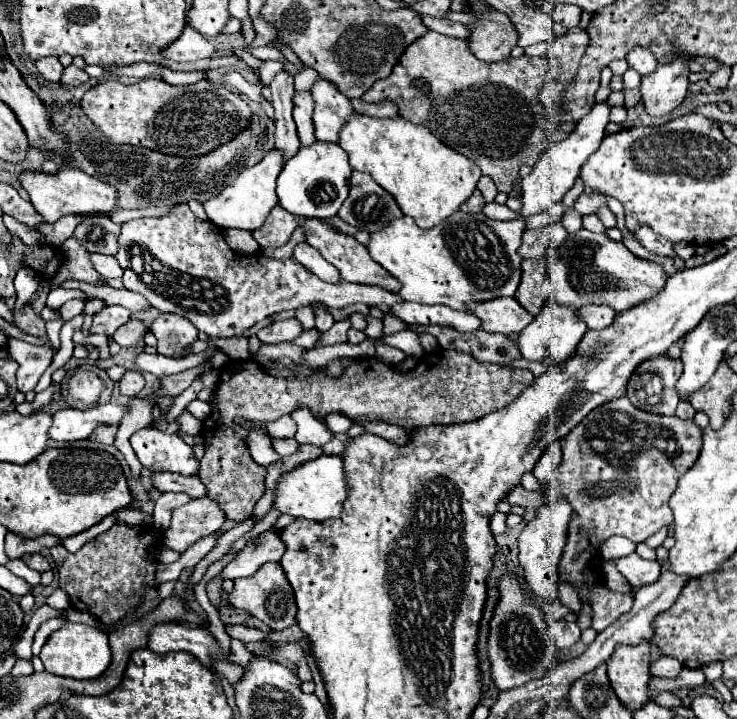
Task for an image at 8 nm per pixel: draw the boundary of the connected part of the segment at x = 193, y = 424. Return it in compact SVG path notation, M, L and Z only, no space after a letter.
M186 409L183 413L176 419L179 425L179 430L188 435L198 435L202 429L202 422L196 419L192 414L190 414Z

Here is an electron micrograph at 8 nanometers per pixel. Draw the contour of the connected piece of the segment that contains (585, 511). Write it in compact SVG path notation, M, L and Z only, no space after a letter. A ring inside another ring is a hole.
M621 397L617 401L601 405L601 409L593 409L593 413L589 413L589 417L585 417L585 421L577 425L577 429L571 429L569 435L561 439L561 449L563 449L563 461L557 469L557 481L561 495L573 509L573 515L569 521L567 545L559 563L559 573L563 583L569 583L579 593L579 599L591 605L591 619L593 619L591 627L597 633L601 633L613 621L617 621L617 617L629 613L629 609L633 607L633 597L629 593L611 591L605 585L603 573L601 569L597 569L601 563L599 547L613 535L629 537L631 541L639 543L657 533L661 527L669 527L673 523L669 499L677 489L679 477L687 473L689 467L699 457L701 429L695 425L695 421L645 413L633 407L627 397ZM585 573L591 573L593 579L589 581Z

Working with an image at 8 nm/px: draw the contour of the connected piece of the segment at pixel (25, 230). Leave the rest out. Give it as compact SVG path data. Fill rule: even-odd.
M3 214L2 218L4 225L11 235L19 237L27 246L42 245L45 243L45 239L39 231L19 223L9 215Z

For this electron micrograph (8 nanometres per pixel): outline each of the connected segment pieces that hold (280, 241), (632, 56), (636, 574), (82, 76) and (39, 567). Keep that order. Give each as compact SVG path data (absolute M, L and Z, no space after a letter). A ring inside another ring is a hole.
M275 205L271 209L269 217L265 219L265 225L261 225L261 229L251 231L251 235L263 249L265 247L283 247L289 241L295 227L297 227L297 219L283 207Z
M643 47L631 49L631 53L627 55L627 63L631 69L635 69L643 77L653 73L653 69L657 69L657 61L655 61L653 53L649 49L643 49Z
M637 553L615 559L615 567L635 589L641 585L651 585L661 575L661 565L657 561L645 561Z
M75 65L65 67L63 73L61 73L61 83L67 85L67 87L77 87L77 85L85 83L87 79L89 79L89 75L83 69L77 69Z
M35 553L35 555L23 555L23 561L25 561L31 569L35 569L35 571L39 571L39 573L49 571L49 561L47 561L43 555L39 555L39 553Z

